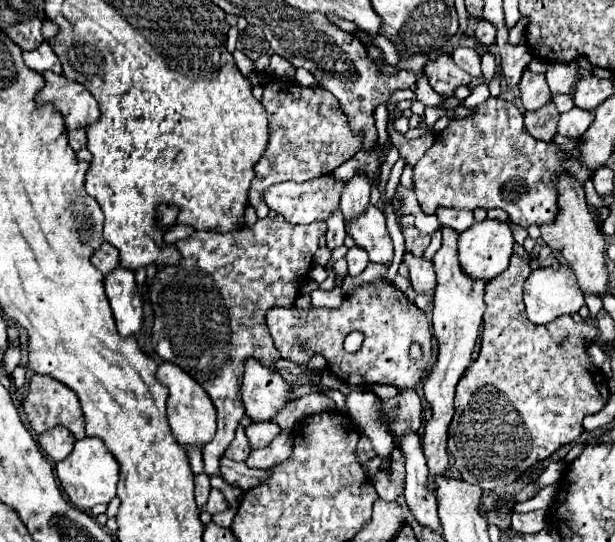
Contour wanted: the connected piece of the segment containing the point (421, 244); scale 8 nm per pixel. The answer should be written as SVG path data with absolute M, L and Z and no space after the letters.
M414 225L412 227L400 227L400 229L402 229L404 237L406 237L406 249L414 251L416 255L420 255L420 253L426 251L426 247L430 243L428 235L422 235Z

